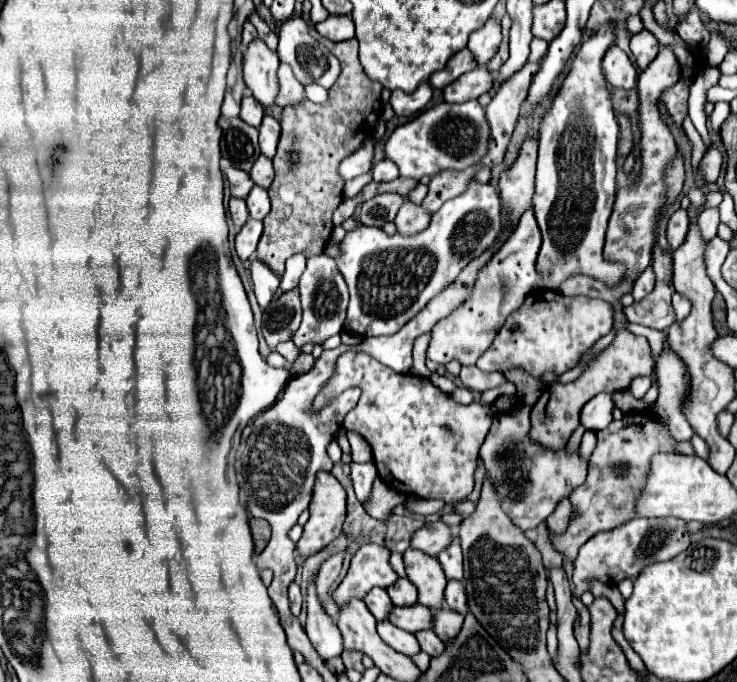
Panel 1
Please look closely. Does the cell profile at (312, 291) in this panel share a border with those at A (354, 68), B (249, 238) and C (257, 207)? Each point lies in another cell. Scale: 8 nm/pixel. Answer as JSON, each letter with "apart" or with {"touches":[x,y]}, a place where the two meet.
{"A":{"touches":[315,256]},"B":"apart","C":"apart"}

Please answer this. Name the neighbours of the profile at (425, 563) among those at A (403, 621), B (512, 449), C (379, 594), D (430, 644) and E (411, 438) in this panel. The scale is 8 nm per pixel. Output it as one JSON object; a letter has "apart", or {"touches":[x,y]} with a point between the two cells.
{"A":{"touches":[425,606]},"B":"apart","C":"apart","D":"apart","E":"apart"}

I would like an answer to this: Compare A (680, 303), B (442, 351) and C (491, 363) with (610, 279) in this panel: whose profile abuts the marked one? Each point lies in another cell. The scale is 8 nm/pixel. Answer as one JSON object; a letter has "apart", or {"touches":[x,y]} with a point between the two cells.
{"A":"apart","B":{"touches":[539,248]},"C":{"touches":[550,288]}}

